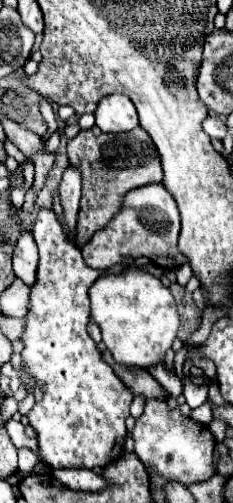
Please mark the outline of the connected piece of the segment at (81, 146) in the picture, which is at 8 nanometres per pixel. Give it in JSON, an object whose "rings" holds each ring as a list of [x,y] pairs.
{"rings":[[[93,126],[91,130],[81,130],[73,140],[69,140],[67,154],[69,154],[69,162],[73,166],[79,166],[83,174],[83,198],[77,218],[79,246],[87,244],[95,228],[105,226],[113,218],[113,214],[117,214],[123,196],[129,190],[163,180],[163,170],[159,164],[157,150],[149,140],[149,134],[139,126],[121,134],[105,134],[97,126]]]}

